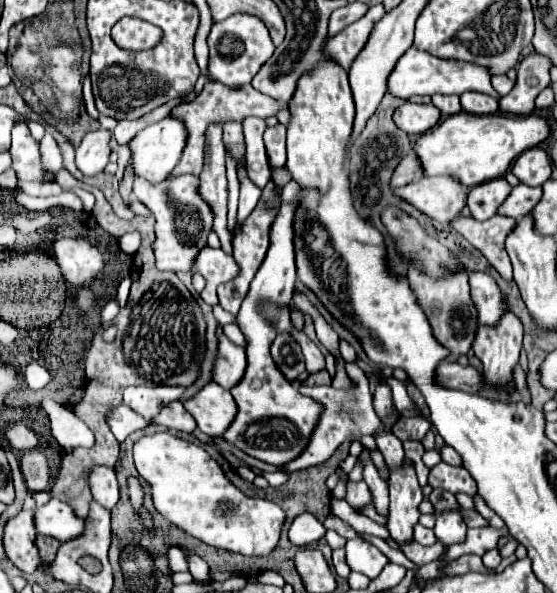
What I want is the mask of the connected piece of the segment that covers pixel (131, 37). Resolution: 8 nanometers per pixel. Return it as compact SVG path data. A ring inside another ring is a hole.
M122 17L112 27L112 39L120 49L138 53L156 47L162 39L162 31L144 19Z

